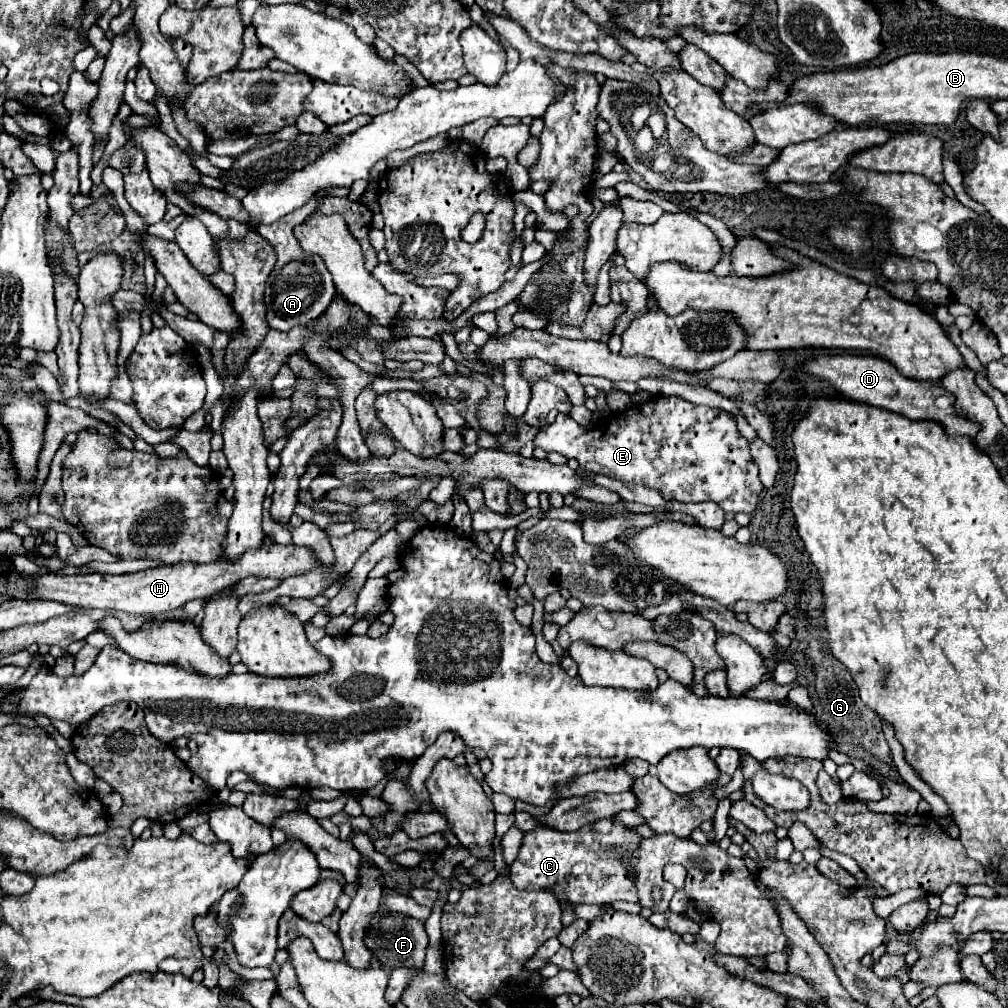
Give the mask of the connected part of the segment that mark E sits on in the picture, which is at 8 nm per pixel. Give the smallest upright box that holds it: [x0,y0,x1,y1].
[534,396,764,514]

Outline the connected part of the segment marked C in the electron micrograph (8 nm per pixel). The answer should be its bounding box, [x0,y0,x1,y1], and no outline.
[510,818,640,904]

